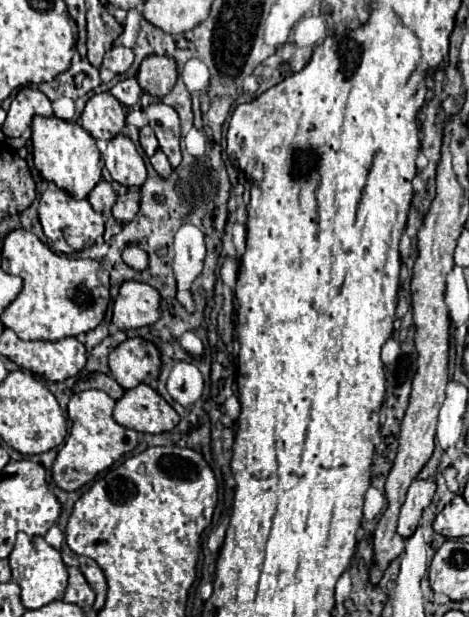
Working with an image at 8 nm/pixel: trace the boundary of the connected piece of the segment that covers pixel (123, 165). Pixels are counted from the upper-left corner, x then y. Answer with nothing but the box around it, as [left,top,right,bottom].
[102,134,146,188]

